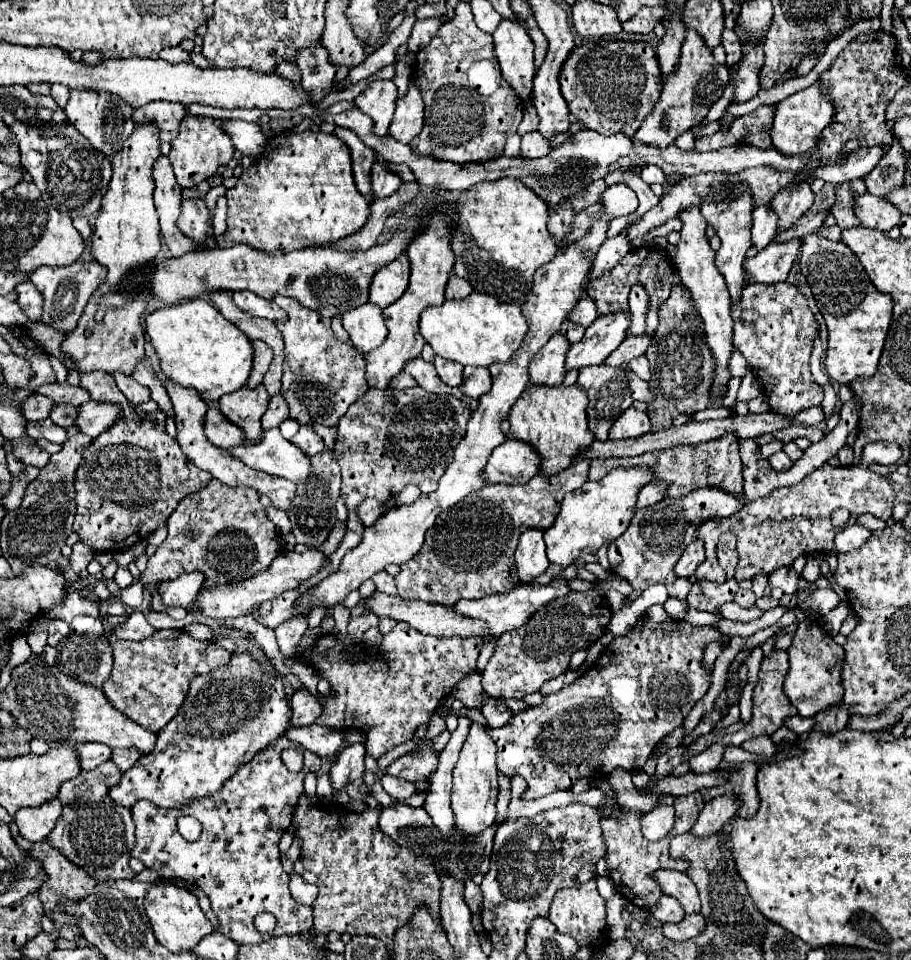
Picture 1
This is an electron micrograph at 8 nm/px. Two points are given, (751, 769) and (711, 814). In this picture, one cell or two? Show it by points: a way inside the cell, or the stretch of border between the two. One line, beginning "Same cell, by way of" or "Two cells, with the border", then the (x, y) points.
Two cells, with the border (706, 803), (726, 793), (737, 795), (740, 800), (740, 806), (736, 817)

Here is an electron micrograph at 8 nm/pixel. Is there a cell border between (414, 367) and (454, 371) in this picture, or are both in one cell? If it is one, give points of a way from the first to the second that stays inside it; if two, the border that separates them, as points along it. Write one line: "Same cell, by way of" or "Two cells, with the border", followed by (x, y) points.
Two cells, with the border (435, 363), (437, 376), (439, 376), (439, 378), (445, 384), (447, 384), (448, 387), (460, 387)

